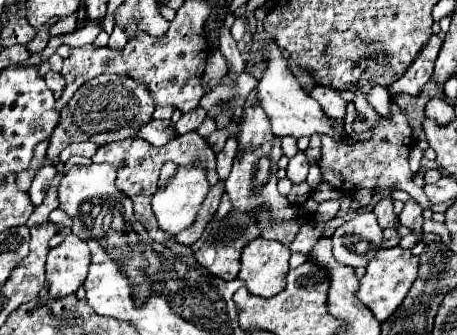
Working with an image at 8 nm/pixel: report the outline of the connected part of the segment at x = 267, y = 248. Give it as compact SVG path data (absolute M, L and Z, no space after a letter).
M254 239L242 251L242 269L238 279L258 297L274 297L286 287L290 249L280 241Z

